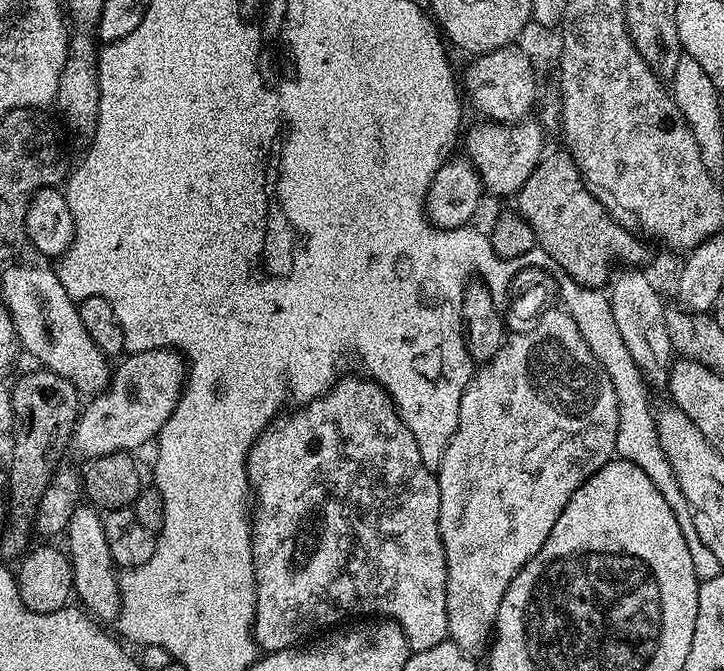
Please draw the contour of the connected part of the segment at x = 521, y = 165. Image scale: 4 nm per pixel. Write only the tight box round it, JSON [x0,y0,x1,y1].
[463,119,545,196]

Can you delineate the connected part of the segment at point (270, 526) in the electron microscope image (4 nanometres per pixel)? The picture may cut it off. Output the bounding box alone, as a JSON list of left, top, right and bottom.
[248,374,449,653]

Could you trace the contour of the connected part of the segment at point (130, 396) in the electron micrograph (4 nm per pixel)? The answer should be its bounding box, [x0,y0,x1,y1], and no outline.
[70,348,186,461]

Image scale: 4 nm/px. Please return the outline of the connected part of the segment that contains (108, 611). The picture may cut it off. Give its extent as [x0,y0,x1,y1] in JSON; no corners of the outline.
[66,506,121,623]

